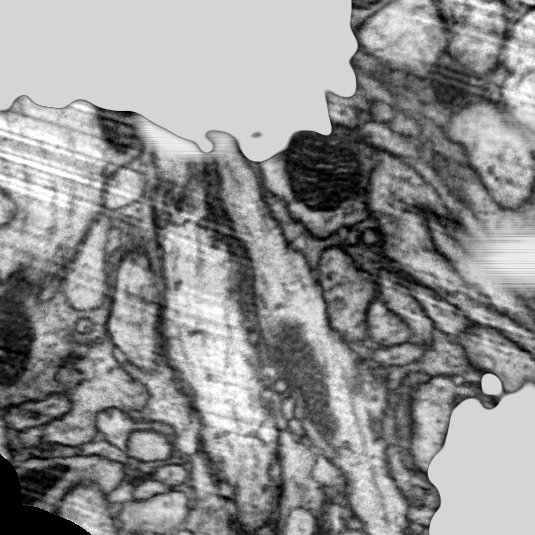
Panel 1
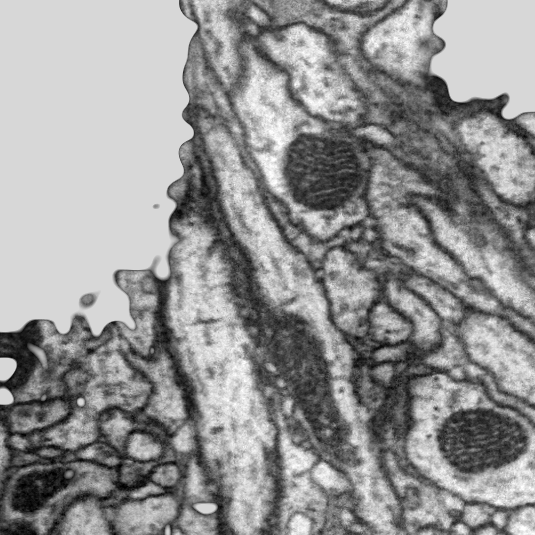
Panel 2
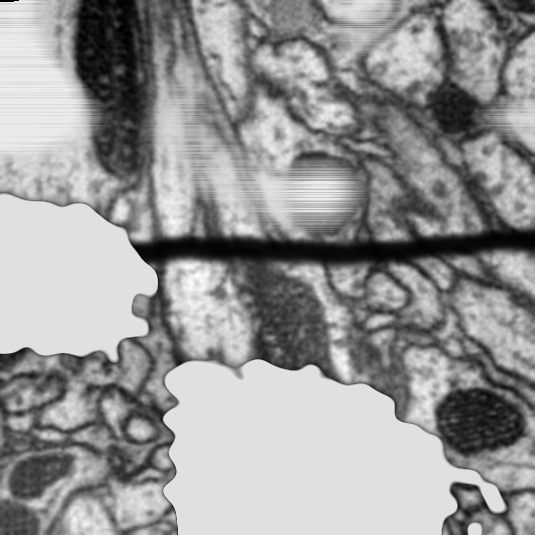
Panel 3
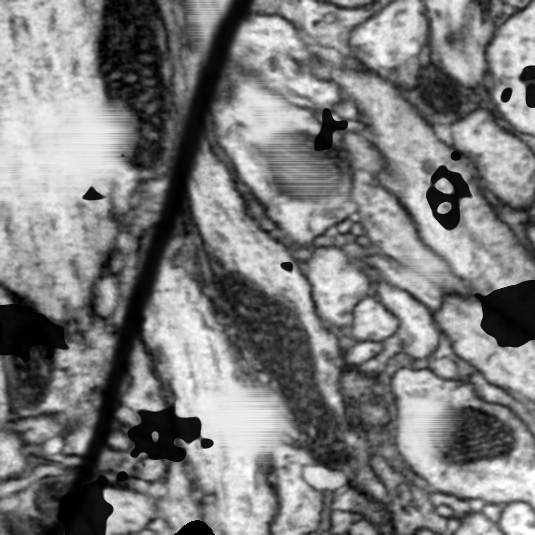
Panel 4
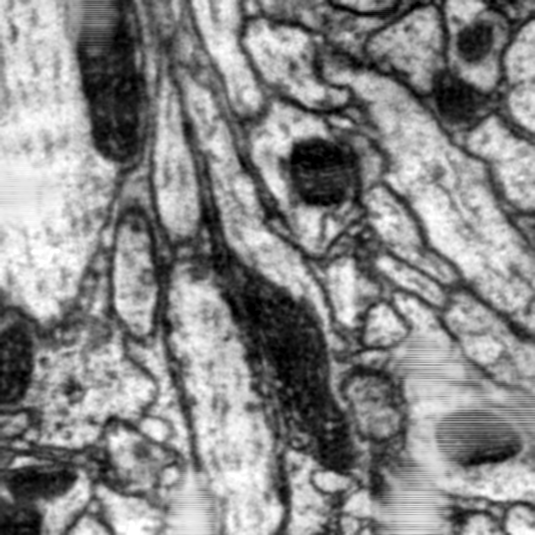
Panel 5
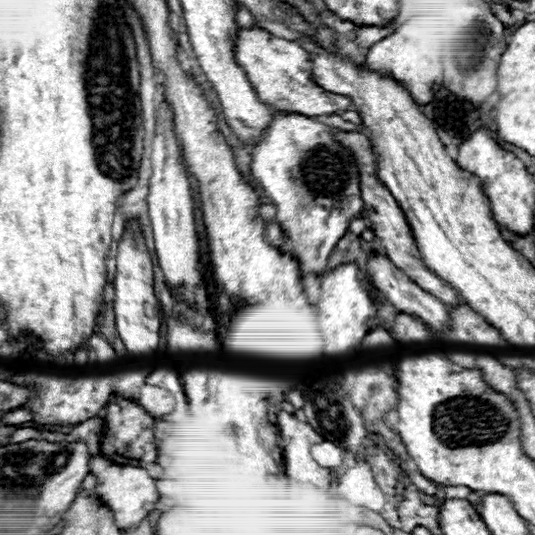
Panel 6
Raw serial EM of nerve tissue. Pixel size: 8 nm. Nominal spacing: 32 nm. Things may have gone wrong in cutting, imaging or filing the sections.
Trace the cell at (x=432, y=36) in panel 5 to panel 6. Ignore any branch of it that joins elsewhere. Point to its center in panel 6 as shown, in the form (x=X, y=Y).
(x=414, y=55)

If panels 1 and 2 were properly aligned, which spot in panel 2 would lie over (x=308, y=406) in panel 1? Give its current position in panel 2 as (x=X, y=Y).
(x=309, y=406)

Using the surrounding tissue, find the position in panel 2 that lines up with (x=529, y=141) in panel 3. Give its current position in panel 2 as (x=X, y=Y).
(x=528, y=124)

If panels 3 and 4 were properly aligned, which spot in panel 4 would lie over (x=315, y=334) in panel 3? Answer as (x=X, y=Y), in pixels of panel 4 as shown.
(x=302, y=363)

